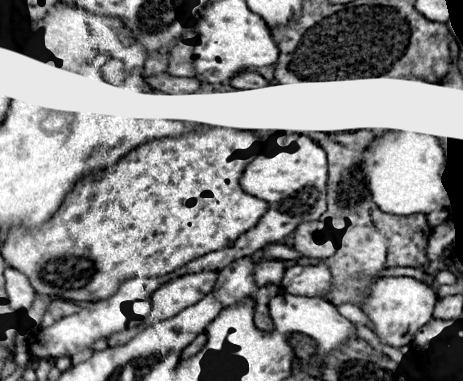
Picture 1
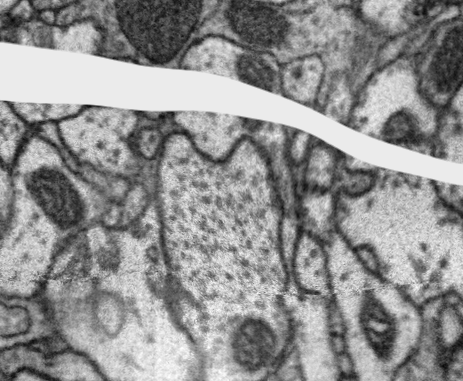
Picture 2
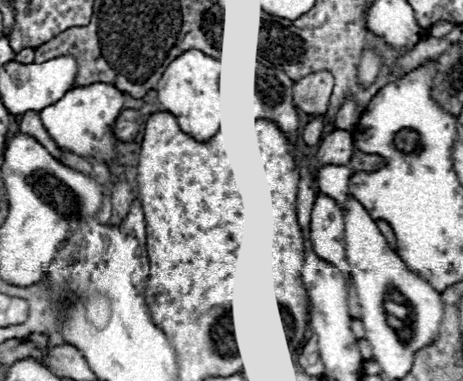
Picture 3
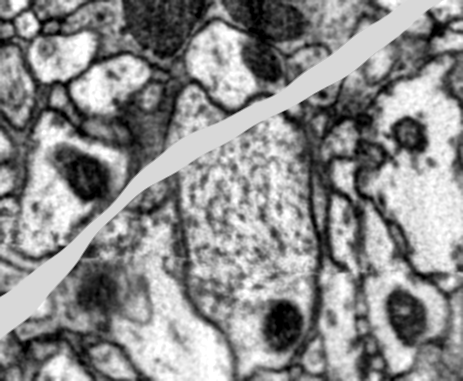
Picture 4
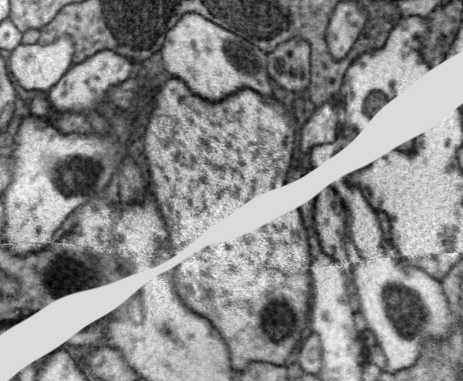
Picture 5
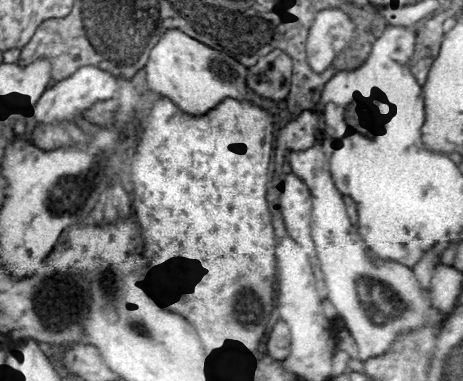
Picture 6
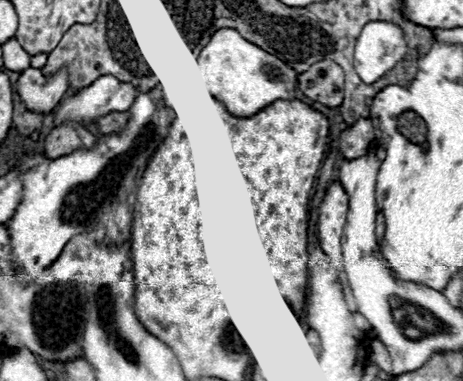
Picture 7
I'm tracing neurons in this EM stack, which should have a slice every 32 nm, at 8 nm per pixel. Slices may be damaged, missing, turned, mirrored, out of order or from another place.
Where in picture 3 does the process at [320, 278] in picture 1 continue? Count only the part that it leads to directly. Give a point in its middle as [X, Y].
[348, 119]

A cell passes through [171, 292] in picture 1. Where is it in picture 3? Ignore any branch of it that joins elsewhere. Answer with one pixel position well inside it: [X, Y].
[326, 228]

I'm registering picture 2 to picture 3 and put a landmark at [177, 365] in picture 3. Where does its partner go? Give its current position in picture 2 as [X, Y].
[205, 369]

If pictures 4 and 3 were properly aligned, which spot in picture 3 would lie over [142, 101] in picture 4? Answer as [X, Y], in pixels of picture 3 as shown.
[114, 130]

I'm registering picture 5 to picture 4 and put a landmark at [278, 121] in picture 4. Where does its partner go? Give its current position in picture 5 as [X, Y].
[253, 105]

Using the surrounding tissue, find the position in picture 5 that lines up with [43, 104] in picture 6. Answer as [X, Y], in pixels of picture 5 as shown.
[61, 86]

